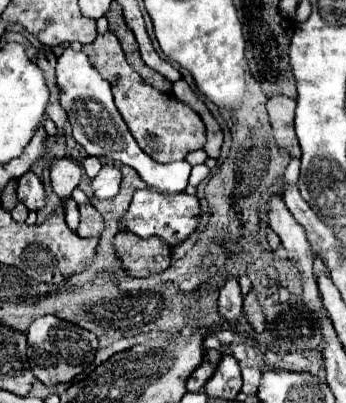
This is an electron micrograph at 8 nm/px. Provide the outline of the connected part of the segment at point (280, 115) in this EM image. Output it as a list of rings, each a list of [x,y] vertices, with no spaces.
[[[275,96],[267,102],[269,122],[273,128],[273,138],[279,150],[285,150],[291,158],[299,158],[299,142],[293,130],[293,116],[295,116],[295,100],[287,96]]]

